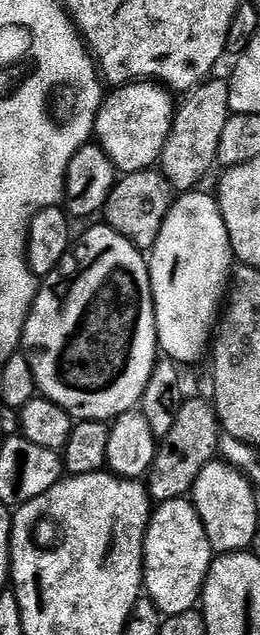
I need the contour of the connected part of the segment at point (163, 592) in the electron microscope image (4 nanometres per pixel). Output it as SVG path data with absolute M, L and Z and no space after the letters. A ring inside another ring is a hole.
M178 497L164 501L152 512L151 526L147 529L147 538L143 544L143 580L146 596L155 601L160 612L167 617L184 613L196 608L203 595L203 585L207 582L207 573L211 570L213 550L201 515L190 500Z

